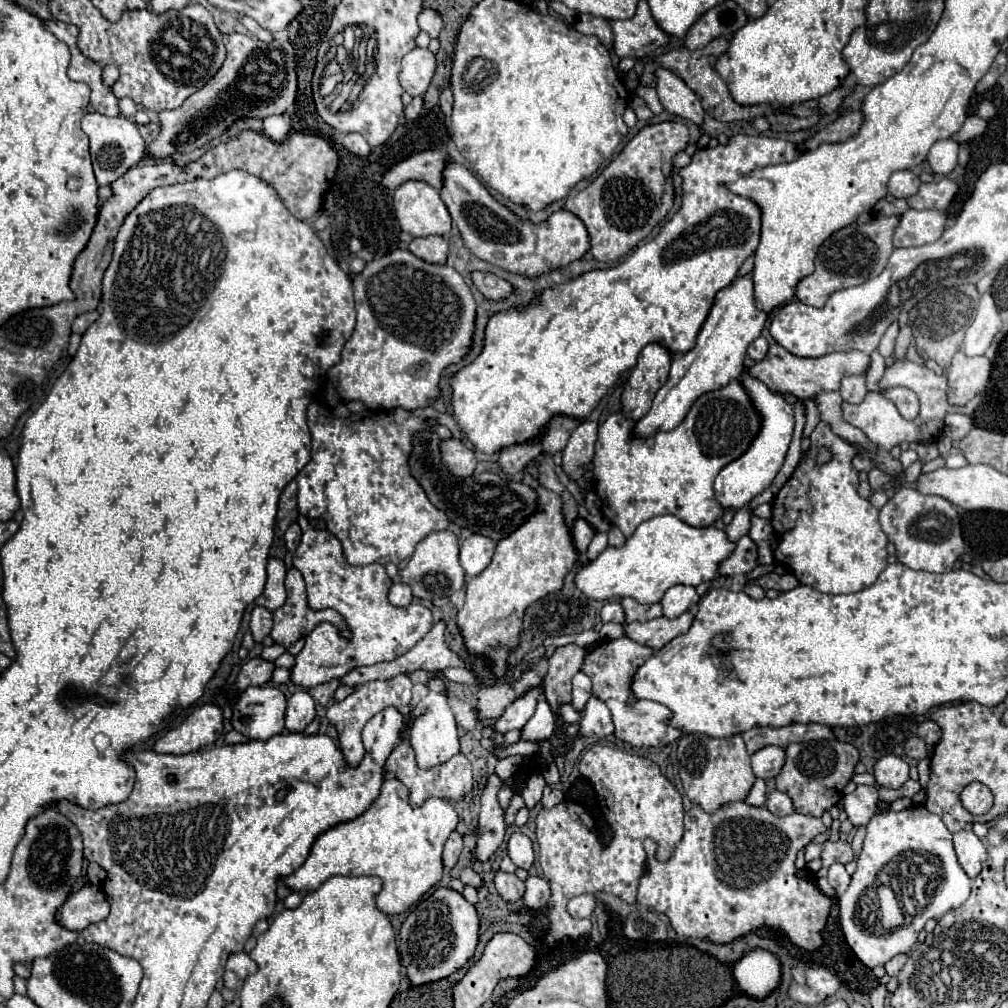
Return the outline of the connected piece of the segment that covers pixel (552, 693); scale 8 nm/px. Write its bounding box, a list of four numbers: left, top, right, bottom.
[545,644,585,712]

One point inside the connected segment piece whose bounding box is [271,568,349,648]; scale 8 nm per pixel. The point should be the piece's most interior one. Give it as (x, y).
(294, 619)

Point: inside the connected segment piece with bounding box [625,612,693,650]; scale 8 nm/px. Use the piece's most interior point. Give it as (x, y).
(655, 633)

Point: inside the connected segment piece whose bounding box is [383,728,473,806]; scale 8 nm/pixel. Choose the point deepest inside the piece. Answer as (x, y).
(451, 781)

